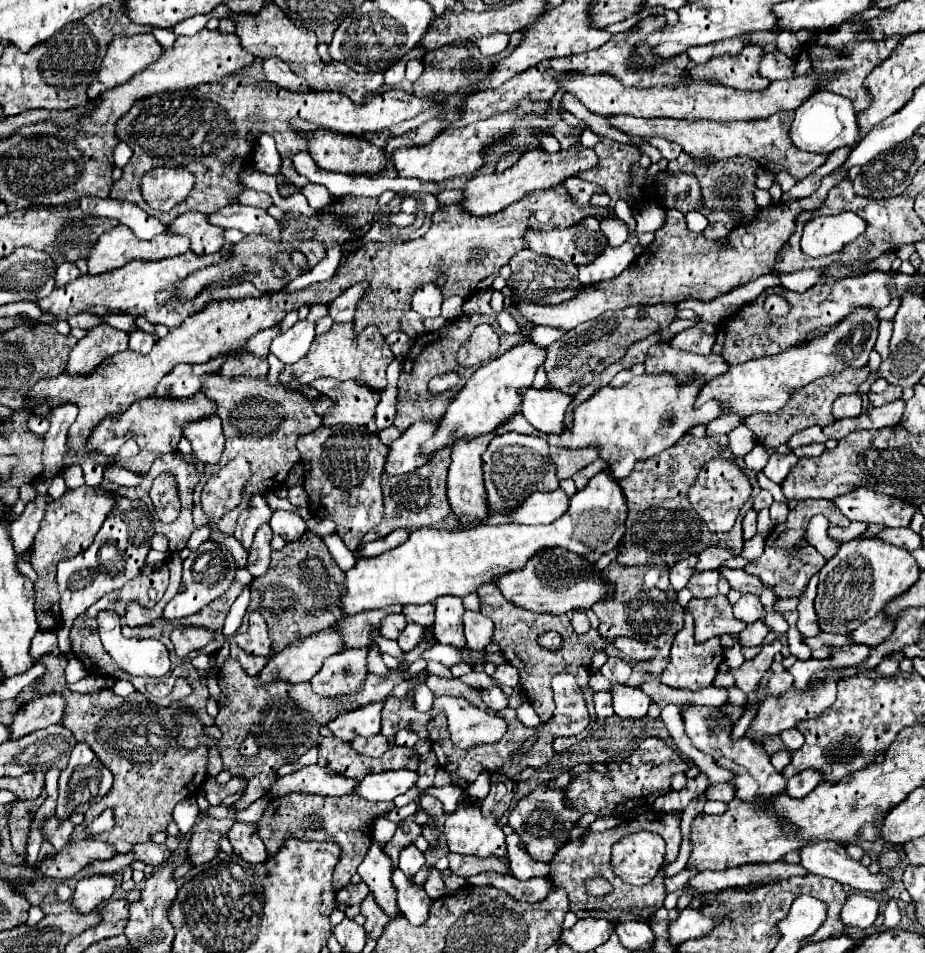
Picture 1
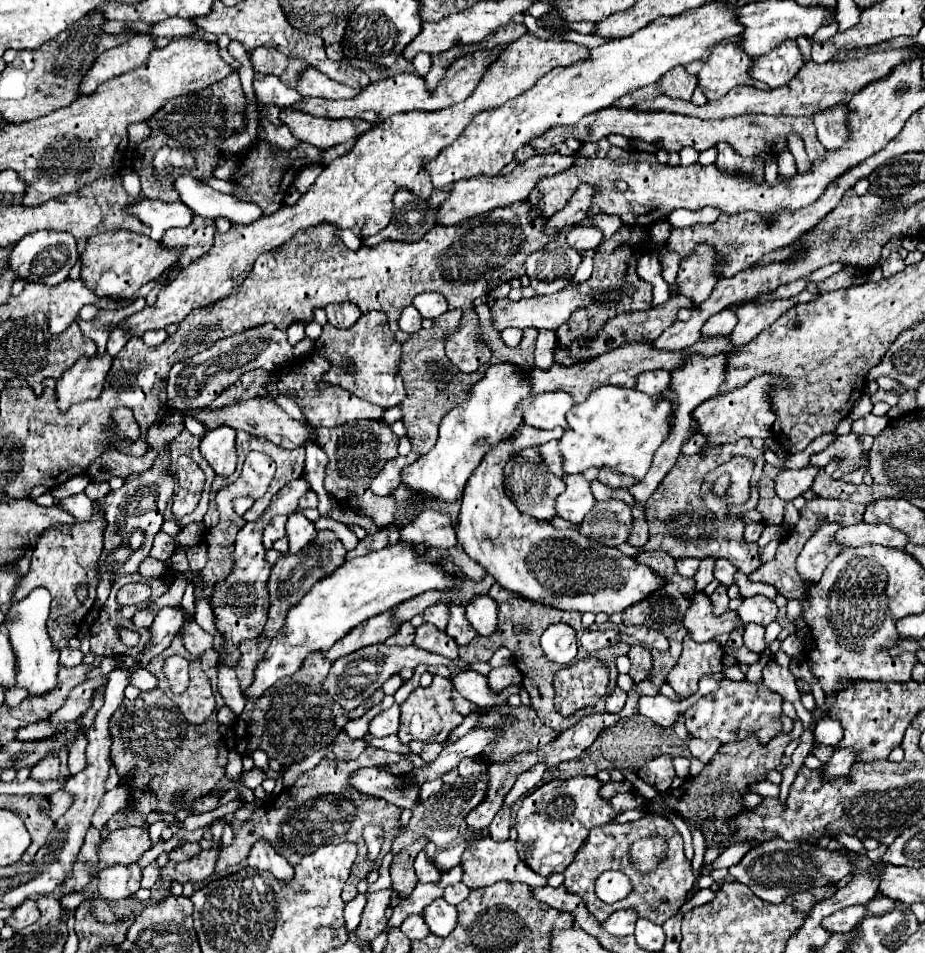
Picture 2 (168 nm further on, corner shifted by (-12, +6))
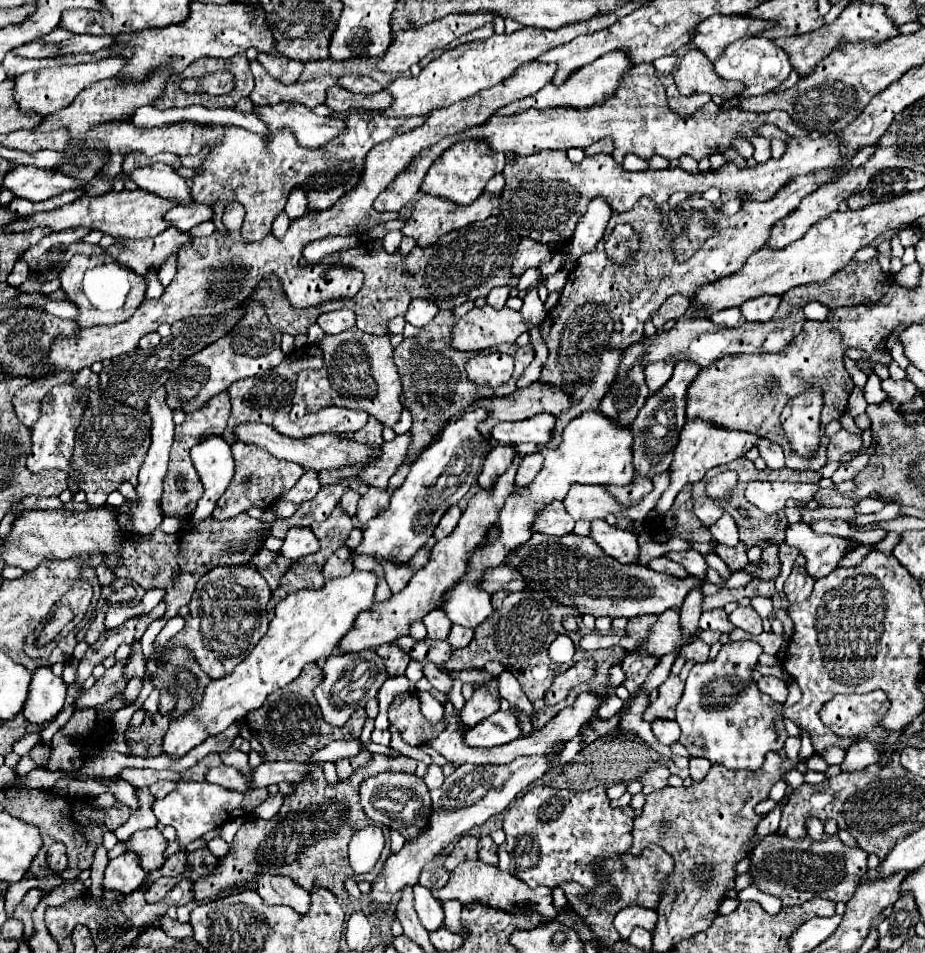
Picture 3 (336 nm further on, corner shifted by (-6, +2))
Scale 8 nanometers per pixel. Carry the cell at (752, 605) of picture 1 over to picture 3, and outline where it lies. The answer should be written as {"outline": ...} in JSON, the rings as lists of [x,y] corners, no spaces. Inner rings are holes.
{"outline":[[[737,607],[731,615],[729,615],[729,621],[747,631],[749,635],[761,635],[763,633],[763,627],[761,627],[761,617],[755,613],[753,607]]]}

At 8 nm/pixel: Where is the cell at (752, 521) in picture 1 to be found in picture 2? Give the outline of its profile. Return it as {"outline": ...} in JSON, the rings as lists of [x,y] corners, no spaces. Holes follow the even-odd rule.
{"outline":[[[755,521],[755,523],[749,523],[745,527],[745,541],[757,541],[761,537],[761,531],[763,531],[763,521]]]}

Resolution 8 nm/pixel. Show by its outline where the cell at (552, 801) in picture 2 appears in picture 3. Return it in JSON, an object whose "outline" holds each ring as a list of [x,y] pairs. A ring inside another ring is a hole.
{"outline":[[[533,787],[525,795],[521,795],[509,809],[503,819],[505,843],[499,845],[499,869],[513,873],[517,879],[525,881],[529,887],[557,887],[565,881],[575,881],[583,885],[587,891],[593,891],[599,881],[599,867],[605,859],[623,855],[633,845],[633,809],[631,807],[611,807],[609,797],[603,787],[595,787],[591,791],[575,793],[567,789],[553,787]]]}

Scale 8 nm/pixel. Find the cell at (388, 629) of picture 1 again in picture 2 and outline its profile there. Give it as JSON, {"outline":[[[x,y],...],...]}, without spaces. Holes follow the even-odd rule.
{"outline":[[[405,621],[399,625],[399,633],[395,633],[395,637],[389,637],[385,643],[387,645],[411,645],[413,637],[415,637],[415,627],[409,621]]]}

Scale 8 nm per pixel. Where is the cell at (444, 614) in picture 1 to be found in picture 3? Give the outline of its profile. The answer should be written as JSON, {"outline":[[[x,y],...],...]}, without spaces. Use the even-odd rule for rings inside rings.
{"outline":[[[453,625],[451,633],[447,637],[447,641],[453,649],[463,649],[465,645],[469,645],[471,639],[473,639],[473,629],[465,629],[461,625]]]}

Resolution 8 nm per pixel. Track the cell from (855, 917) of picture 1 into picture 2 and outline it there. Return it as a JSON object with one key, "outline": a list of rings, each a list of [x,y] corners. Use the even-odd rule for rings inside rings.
{"outline":[[[853,905],[853,907],[845,907],[845,909],[839,909],[835,911],[833,915],[825,917],[823,919],[823,927],[827,931],[841,931],[841,933],[847,933],[851,931],[861,919],[867,917],[867,907],[865,905]]]}

